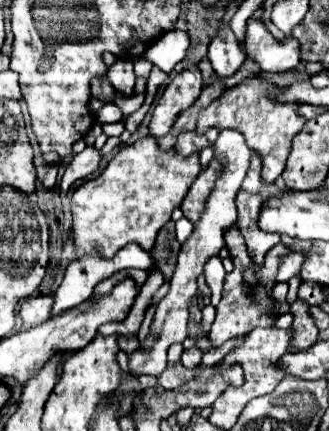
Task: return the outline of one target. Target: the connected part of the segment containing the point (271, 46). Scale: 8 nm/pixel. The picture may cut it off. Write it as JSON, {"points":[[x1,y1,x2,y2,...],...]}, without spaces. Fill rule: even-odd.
{"points":[[249,19,247,21,247,43,245,43,247,55,253,57,263,71,267,73,285,73,285,71,293,71,299,65,299,41,295,37,285,37,283,41,275,41,265,27,261,25,261,21]]}

